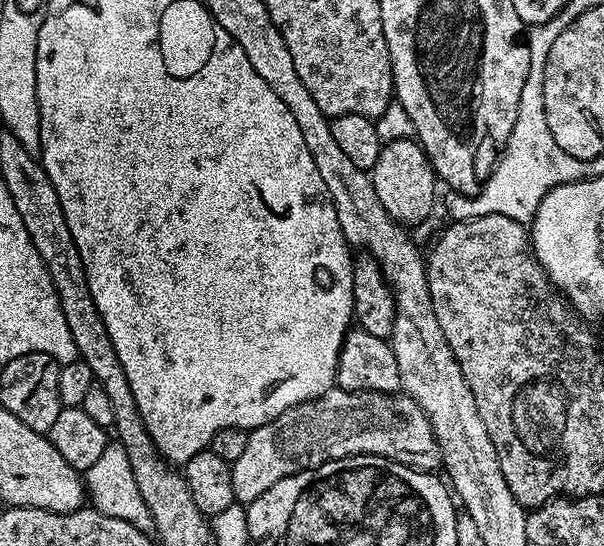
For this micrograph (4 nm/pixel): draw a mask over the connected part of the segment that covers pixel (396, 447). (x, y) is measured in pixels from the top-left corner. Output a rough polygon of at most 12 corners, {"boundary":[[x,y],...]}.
{"boundary":[[333,388],[249,433],[247,506],[359,454],[442,466],[407,394]]}

